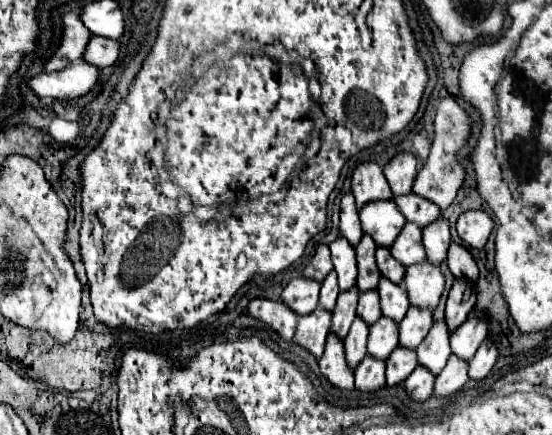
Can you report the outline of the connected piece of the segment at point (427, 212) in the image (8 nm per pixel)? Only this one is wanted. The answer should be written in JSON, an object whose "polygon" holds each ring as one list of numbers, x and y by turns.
{"polygon":[[414,192,396,196,396,204,398,204,400,212,406,216,406,220,416,222,420,228,434,222,440,216,440,208,436,208,434,202,424,200,420,196,414,196]]}

